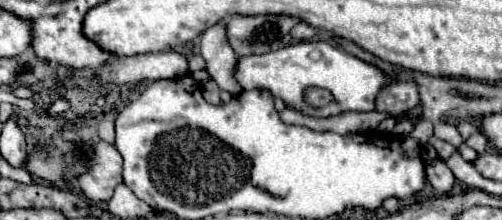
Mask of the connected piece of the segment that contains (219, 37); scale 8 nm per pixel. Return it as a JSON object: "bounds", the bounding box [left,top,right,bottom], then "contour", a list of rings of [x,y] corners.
{"bounds":[200,23,243,96],"contour":[[[222,23],[210,27],[202,33],[200,53],[206,61],[206,69],[208,69],[210,77],[214,79],[221,90],[234,96],[243,91],[234,78],[238,57],[234,55],[234,51],[230,51],[230,45],[226,45],[226,31],[224,31]]]}

